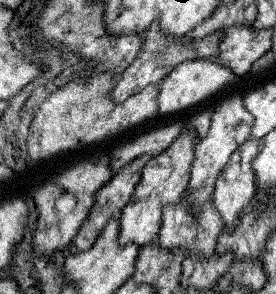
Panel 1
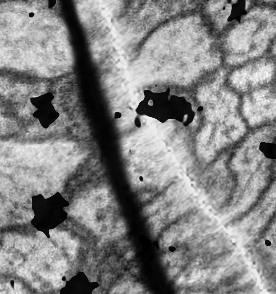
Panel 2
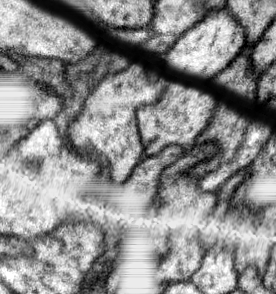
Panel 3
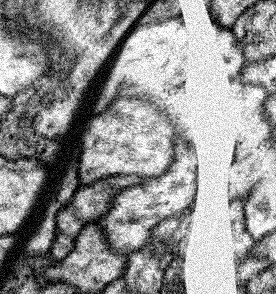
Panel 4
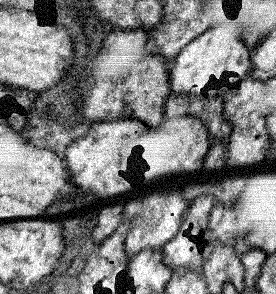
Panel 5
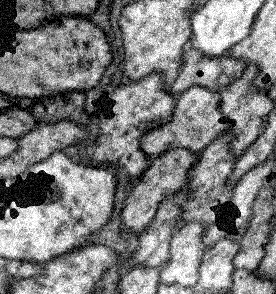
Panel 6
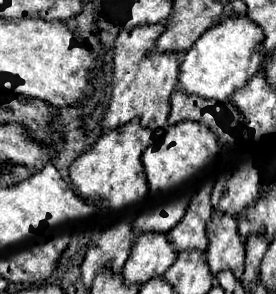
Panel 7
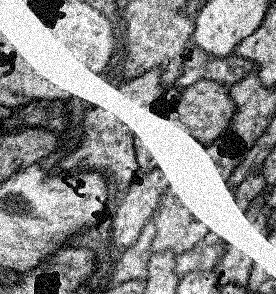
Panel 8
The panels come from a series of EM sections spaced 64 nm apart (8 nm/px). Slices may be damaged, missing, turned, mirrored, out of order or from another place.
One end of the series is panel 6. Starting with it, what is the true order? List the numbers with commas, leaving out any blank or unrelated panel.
6, 8, 3, 7, 5, 2, 4, 1

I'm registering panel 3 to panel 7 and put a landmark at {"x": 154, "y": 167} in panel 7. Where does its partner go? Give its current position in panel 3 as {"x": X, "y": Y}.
{"x": 144, "y": 127}

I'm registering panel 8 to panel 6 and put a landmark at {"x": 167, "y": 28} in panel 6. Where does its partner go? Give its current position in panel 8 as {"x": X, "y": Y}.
{"x": 175, "y": 20}

